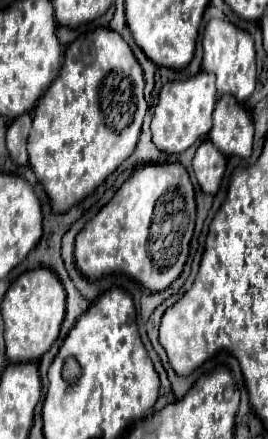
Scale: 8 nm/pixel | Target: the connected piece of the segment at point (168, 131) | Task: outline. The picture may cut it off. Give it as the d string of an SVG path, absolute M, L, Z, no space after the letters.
M200 71L196 77L188 81L172 81L162 87L160 101L154 107L154 117L152 117L152 141L162 153L166 155L182 153L196 139L208 137L212 125L212 111L218 101L214 81L216 77L212 73Z

